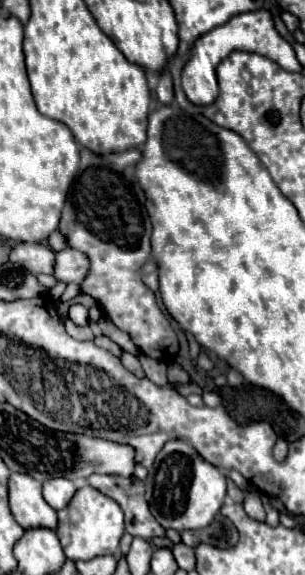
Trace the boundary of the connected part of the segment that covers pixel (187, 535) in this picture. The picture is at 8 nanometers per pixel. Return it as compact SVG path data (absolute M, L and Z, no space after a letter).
M217 513L215 521L209 527L199 529L199 531L183 531L181 539L189 547L197 547L199 543L207 543L207 545L213 545L219 549L227 549L239 541L239 533L235 531L233 523L227 517Z

